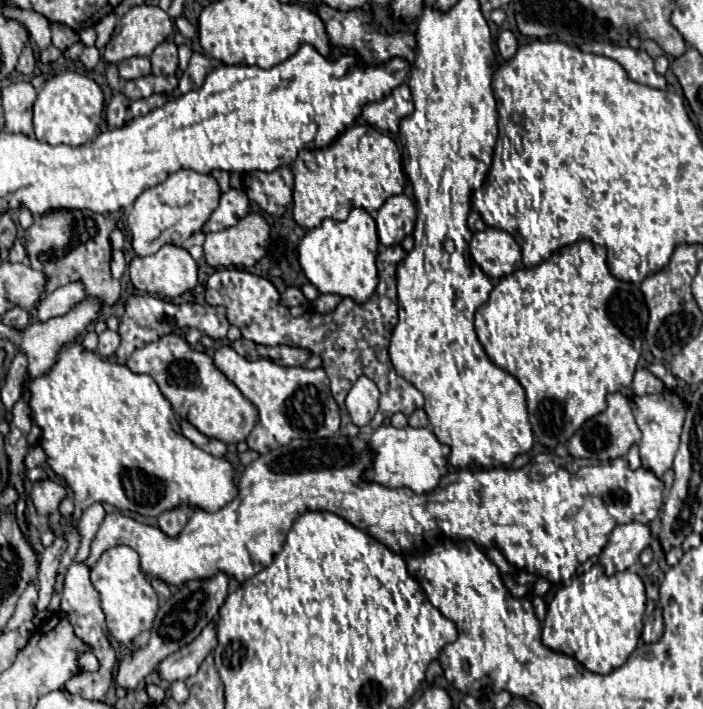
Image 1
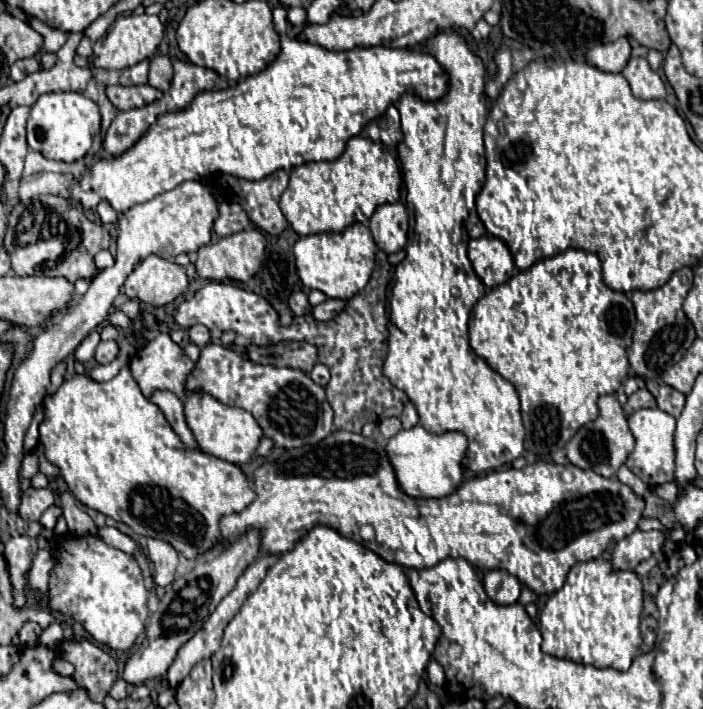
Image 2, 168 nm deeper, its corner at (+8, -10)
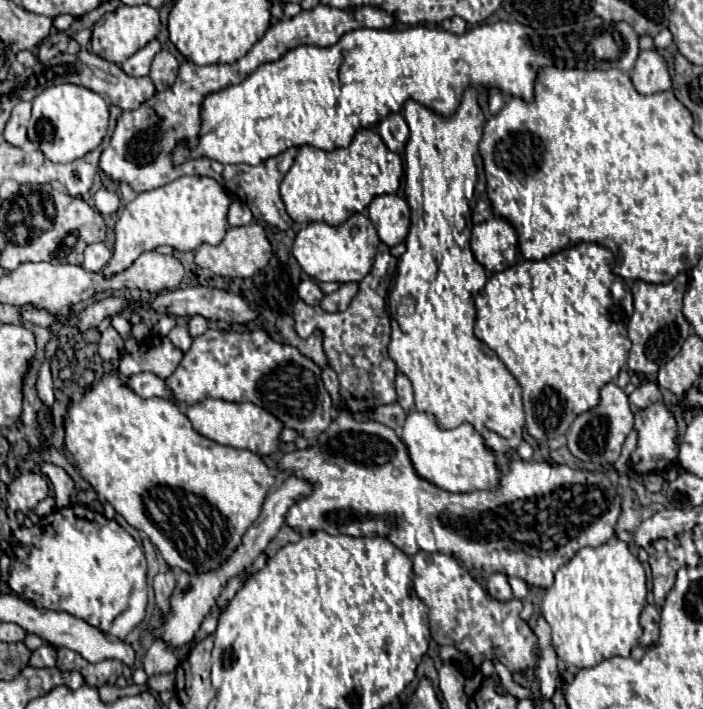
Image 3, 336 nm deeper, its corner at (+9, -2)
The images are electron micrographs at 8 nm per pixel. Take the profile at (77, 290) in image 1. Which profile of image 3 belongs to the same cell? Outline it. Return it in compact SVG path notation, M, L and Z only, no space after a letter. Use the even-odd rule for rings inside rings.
M93 243L85 249L85 261L83 269L87 271L101 271L103 265L111 259L111 251L105 247L105 243Z

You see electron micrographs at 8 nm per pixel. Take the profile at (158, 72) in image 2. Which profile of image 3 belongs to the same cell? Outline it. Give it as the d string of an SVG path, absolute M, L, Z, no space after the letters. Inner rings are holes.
M169 51L157 53L151 65L151 73L149 73L149 77L155 83L155 89L157 91L169 89L177 79L177 69L179 69L179 61Z

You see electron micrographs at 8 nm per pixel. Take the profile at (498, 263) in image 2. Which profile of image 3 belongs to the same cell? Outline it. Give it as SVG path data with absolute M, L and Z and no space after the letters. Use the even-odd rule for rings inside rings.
M493 217L473 227L473 255L489 273L499 273L509 267L505 251L511 247L517 247L517 231L507 219Z

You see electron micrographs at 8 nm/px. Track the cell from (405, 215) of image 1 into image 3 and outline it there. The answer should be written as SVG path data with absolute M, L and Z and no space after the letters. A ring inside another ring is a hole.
M379 195L369 203L369 217L385 245L393 247L405 241L411 225L411 213L405 199L399 195Z

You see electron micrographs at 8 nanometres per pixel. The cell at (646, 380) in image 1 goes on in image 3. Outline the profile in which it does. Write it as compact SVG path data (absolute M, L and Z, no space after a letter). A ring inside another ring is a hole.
M649 381L649 383L641 385L641 387L637 387L637 389L629 395L629 403L631 403L631 407L635 407L635 409L645 409L645 407L661 401L661 397L663 397L663 395L661 395L657 383L651 383L651 381Z

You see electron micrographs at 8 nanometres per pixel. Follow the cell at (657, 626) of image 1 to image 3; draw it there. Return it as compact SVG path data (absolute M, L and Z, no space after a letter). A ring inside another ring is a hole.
M647 605L641 613L641 627L643 627L643 635L641 635L641 645L653 645L659 639L659 611L653 605Z

